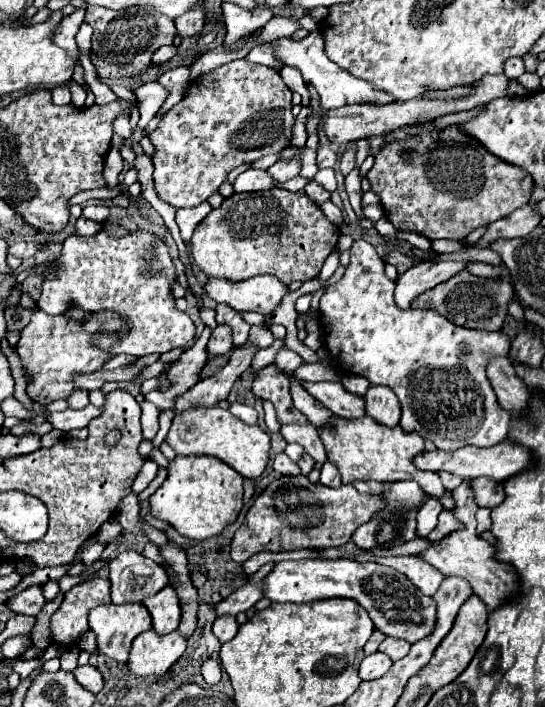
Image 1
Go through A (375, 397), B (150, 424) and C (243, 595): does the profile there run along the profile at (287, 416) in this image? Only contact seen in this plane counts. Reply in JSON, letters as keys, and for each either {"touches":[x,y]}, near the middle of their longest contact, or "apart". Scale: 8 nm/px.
{"A":"apart","B":"apart","C":"apart"}

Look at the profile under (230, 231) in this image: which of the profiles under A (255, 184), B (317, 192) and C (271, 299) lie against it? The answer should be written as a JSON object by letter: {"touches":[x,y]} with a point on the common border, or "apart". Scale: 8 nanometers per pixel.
{"A":{"touches":[254,191]},"B":{"touches":[310,198]},"C":{"touches":[251,277]}}

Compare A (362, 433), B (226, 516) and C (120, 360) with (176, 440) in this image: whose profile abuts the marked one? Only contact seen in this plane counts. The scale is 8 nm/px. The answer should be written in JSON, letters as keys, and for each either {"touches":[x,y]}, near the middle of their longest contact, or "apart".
{"A":"apart","B":{"touches":[217,459]},"C":"apart"}

